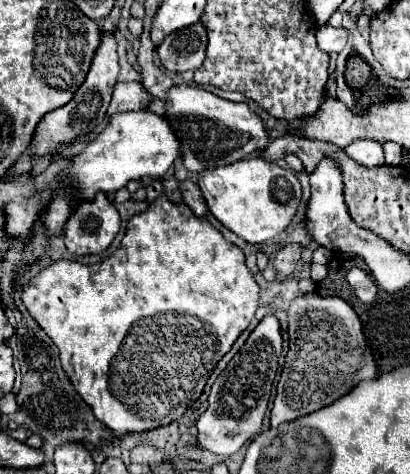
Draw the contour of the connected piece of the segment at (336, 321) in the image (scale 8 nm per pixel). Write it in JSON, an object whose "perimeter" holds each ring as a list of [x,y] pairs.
{"perimeter":[[[300,295],[288,309],[288,353],[274,399],[272,427],[314,413],[344,397],[358,381],[378,375],[376,361],[366,345],[362,323],[354,309],[340,297]]]}

